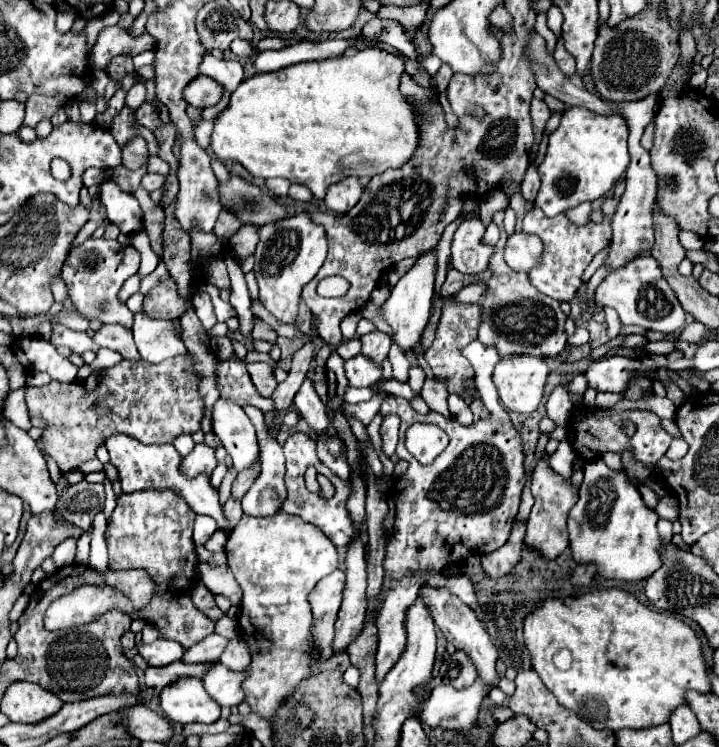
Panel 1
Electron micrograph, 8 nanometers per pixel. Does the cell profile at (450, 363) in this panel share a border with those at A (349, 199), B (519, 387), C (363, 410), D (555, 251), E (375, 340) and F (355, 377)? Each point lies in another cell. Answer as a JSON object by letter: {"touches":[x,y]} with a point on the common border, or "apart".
{"A":"apart","B":"apart","C":"apart","D":"apart","E":"apart","F":"apart"}

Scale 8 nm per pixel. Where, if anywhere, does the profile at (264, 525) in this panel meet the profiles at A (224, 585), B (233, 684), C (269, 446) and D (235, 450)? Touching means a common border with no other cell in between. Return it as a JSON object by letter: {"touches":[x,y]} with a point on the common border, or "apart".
{"A":{"touches":[236,581]},"B":{"touches":[243,687]},"C":{"touches":[260,516]},"D":"apart"}

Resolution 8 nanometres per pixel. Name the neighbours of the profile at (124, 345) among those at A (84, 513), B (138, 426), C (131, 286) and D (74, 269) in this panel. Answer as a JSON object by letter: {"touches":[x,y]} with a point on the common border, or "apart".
{"A":"apart","B":{"touches":[132,359]},"C":"apart","D":{"touches":[117,324]}}

